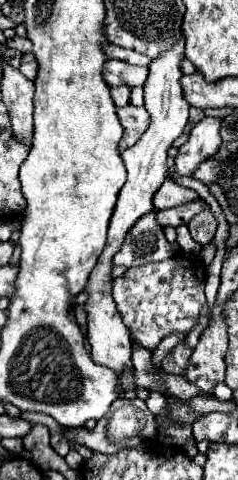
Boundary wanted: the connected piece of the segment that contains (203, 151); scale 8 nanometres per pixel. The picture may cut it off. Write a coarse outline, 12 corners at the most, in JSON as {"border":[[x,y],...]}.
{"border":[[219,118],[191,128],[175,156],[175,174],[193,176],[221,146]]}

